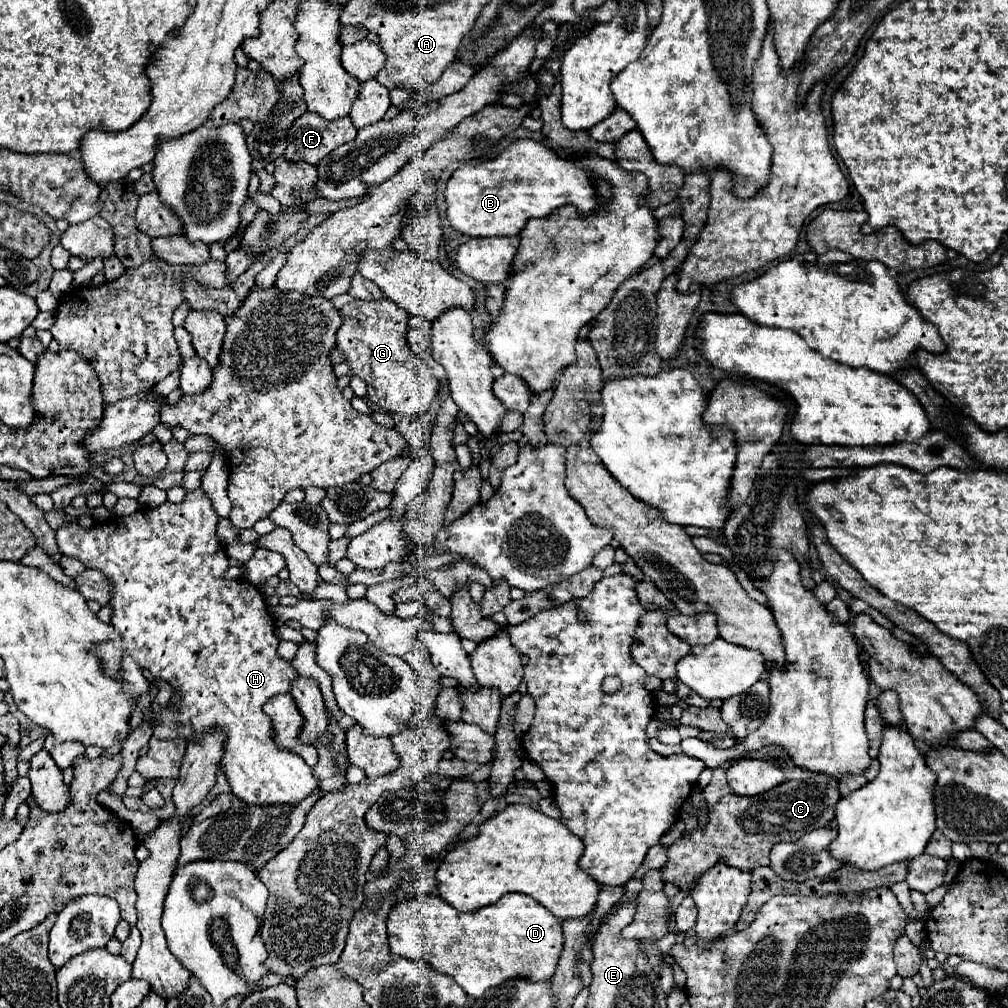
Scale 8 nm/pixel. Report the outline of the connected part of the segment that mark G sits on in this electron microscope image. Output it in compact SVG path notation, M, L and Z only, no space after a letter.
M382 299L378 303L368 301L352 301L342 307L342 327L336 333L336 347L346 353L346 363L350 365L352 375L360 377L368 385L370 401L376 403L376 407L384 413L398 413L398 415L422 415L428 411L430 403L434 401L438 393L438 379L432 375L432 369L412 353L408 341L406 341L406 329L408 329L408 313L402 307L396 307L396 303Z

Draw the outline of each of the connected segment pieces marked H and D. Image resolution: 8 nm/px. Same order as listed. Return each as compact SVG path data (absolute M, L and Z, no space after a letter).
M196 489L194 493L188 493L186 499L180 503L180 505L174 505L174 503L162 503L160 507L156 509L144 509L144 511L136 511L134 515L128 515L124 519L118 519L118 521L112 521L112 523L104 523L104 527L92 527L92 529L82 529L78 523L72 523L72 525L66 525L62 529L56 531L56 539L58 539L58 547L60 547L60 553L62 555L68 555L68 557L76 557L80 559L82 563L86 563L90 569L100 569L104 571L112 581L114 581L114 599L112 599L112 609L114 609L114 615L112 615L112 625L122 633L122 641L108 641L108 643L102 643L96 647L96 655L100 657L100 661L104 663L108 675L114 675L118 677L118 669L120 669L120 659L124 653L130 653L132 659L142 667L142 669L148 669L150 675L154 679L164 679L168 681L172 687L174 687L174 693L180 693L180 699L182 703L180 705L168 705L166 709L162 709L160 715L156 715L154 719L154 735L156 737L164 737L164 739L192 739L196 737L198 733L206 731L208 727L214 727L216 723L220 723L220 727L224 727L224 731L228 731L228 747L224 749L224 759L222 759L222 771L226 773L228 777L228 783L232 785L232 791L238 799L242 799L244 803L248 805L258 805L258 807L266 807L266 805L288 805L288 807L294 807L298 805L302 799L306 799L308 795L312 793L320 793L320 781L314 777L312 769L304 763L304 759L288 749L282 749L276 745L274 741L274 731L272 731L272 721L268 719L268 715L262 711L262 705L272 697L272 695L278 695L278 693L288 693L290 691L290 681L296 677L296 671L292 669L290 661L286 659L280 659L276 655L276 649L278 649L278 639L274 635L274 623L272 623L272 615L268 615L268 607L264 605L264 599L260 595L260 591L256 587L252 587L250 583L244 583L240 579L236 581L226 581L222 575L224 571L228 569L228 557L224 553L224 547L220 545L218 537L216 537L216 523L218 523L218 515L216 511L212 509L212 503L208 499L208 495L202 491L202 489Z
M434 895L424 899L408 899L408 903L398 903L390 911L386 925L390 951L394 955L430 963L432 967L436 967L438 973L454 977L470 999L480 999L486 989L498 987L504 981L516 977L528 979L530 983L550 981L564 949L560 919L556 919L546 907L540 907L540 903L536 903L534 899L528 899L528 895L504 895L504 899L500 899L492 907L484 907L484 911L474 911L468 915L456 911L452 905L444 903L444 899Z

